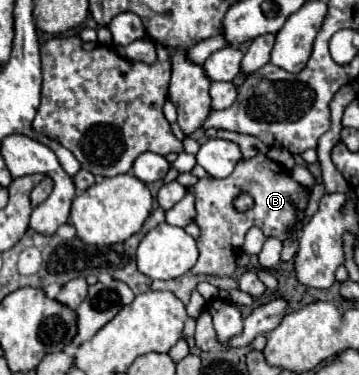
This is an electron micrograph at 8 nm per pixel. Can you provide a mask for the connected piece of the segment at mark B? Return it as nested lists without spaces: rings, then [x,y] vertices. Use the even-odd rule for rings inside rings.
[[[264,154],[250,160],[240,160],[228,178],[198,180],[192,190],[196,192],[196,224],[202,230],[198,238],[200,258],[190,270],[192,274],[232,276],[236,270],[236,252],[240,250],[242,240],[252,226],[258,226],[266,237],[284,238],[286,232],[296,224],[298,212],[302,212],[308,204],[308,190],[292,180],[284,166]],[[240,194],[250,194],[254,200],[254,206],[246,212],[234,210],[234,200]]]

